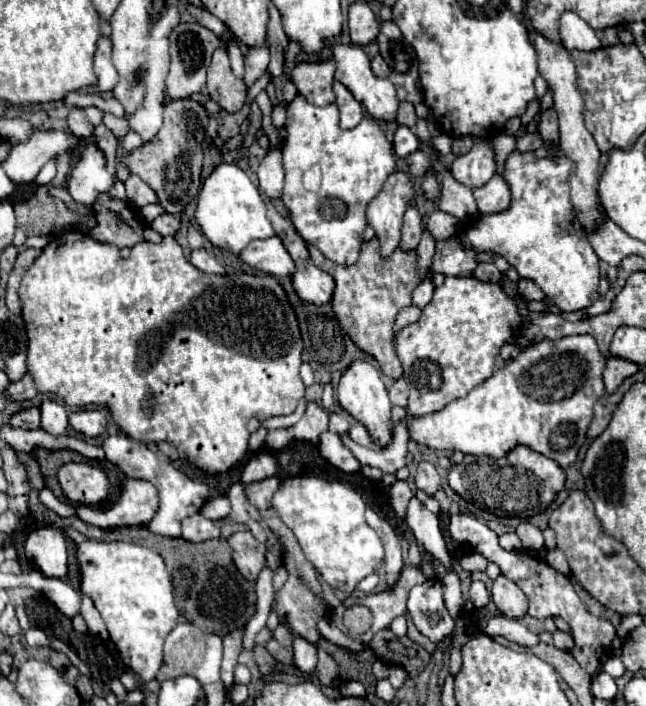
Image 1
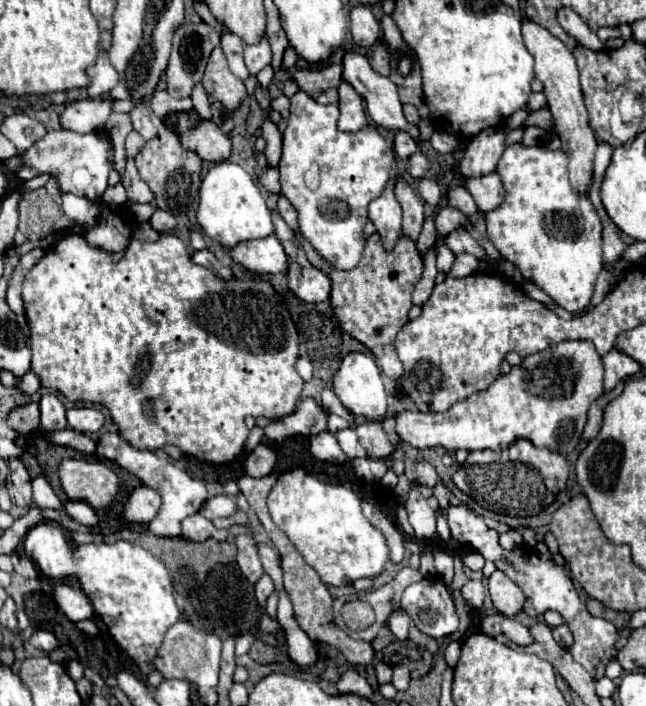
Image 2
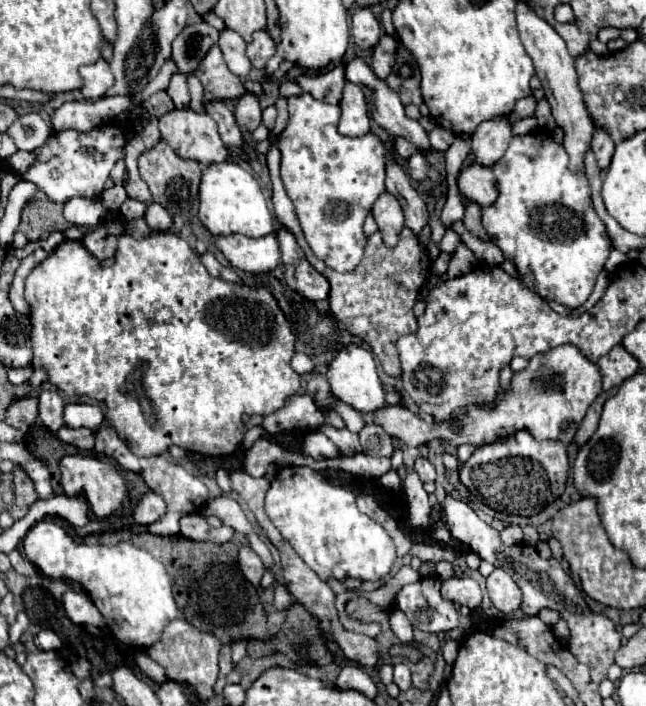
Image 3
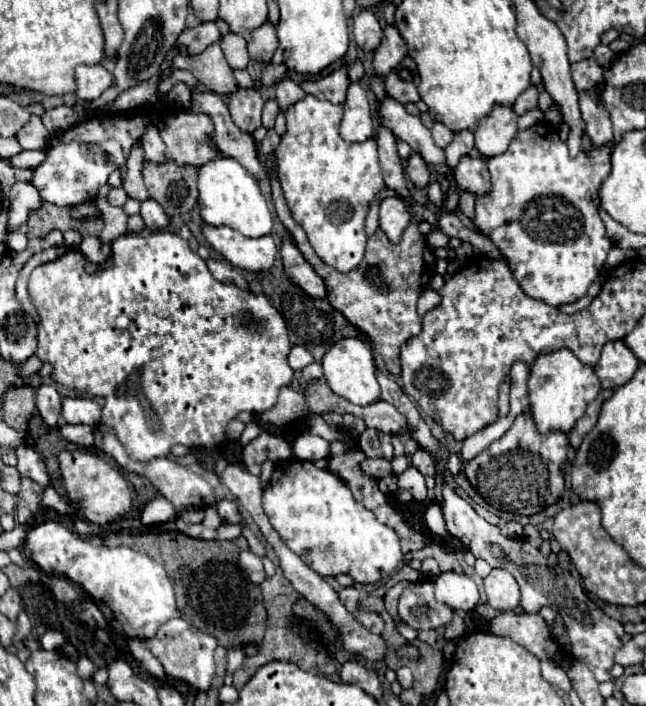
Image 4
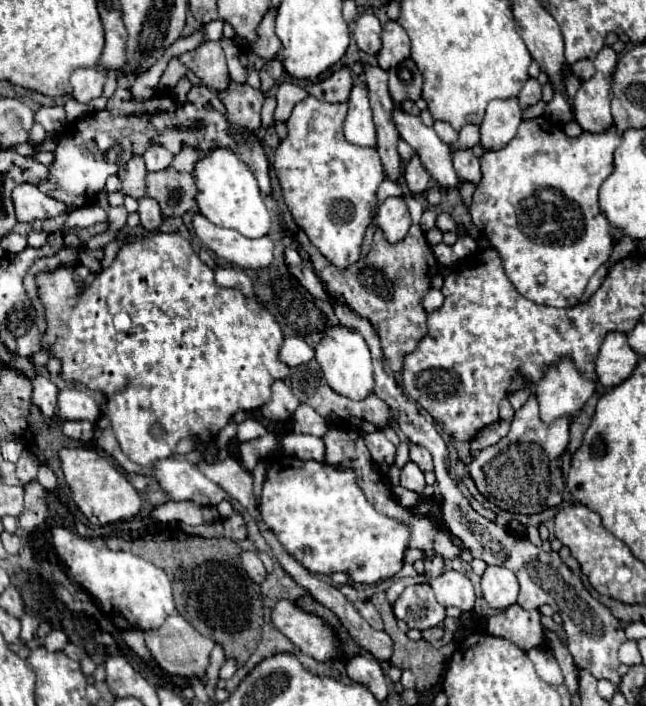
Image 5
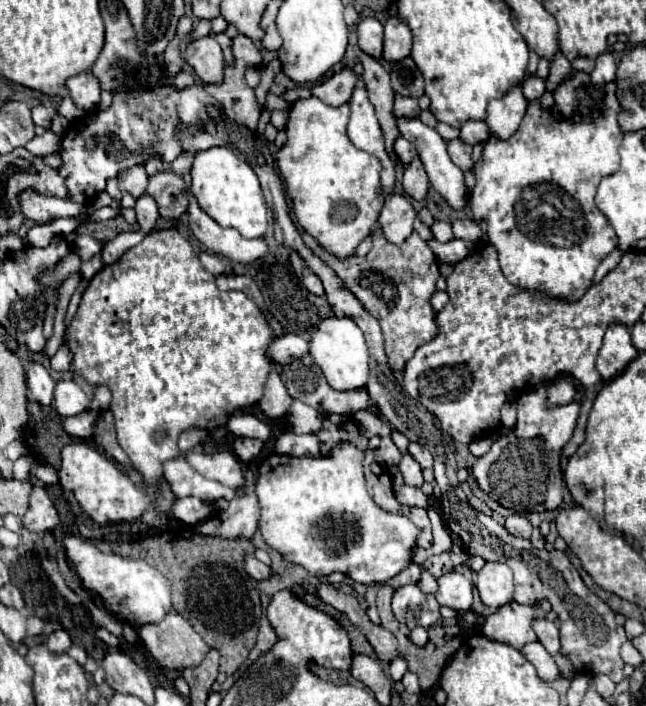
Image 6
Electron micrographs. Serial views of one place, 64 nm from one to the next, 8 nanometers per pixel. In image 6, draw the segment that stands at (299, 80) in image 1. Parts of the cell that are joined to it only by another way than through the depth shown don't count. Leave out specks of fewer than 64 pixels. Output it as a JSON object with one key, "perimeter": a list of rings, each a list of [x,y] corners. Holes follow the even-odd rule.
{"perimeter":[[[344,68],[340,72],[336,72],[332,78],[314,84],[312,86],[312,96],[320,98],[322,102],[330,104],[330,106],[342,106],[350,100],[352,90],[356,84],[356,74],[352,72],[352,68]]]}

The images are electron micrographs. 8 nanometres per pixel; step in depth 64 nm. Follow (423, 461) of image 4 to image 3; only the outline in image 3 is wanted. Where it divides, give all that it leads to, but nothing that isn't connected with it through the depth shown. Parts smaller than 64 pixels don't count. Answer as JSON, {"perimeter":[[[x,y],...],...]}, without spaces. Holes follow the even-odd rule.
{"perimeter":[[[418,458],[416,460],[416,472],[422,478],[422,482],[434,482],[436,480],[436,470],[426,458]]]}

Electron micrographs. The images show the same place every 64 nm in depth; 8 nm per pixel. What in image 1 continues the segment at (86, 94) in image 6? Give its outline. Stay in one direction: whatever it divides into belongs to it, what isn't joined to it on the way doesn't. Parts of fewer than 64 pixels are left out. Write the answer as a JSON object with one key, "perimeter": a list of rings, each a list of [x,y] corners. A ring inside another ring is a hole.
{"perimeter":[[[100,36],[96,44],[94,56],[94,74],[98,76],[96,90],[106,92],[118,84],[118,72],[112,64],[112,40],[108,36]]]}

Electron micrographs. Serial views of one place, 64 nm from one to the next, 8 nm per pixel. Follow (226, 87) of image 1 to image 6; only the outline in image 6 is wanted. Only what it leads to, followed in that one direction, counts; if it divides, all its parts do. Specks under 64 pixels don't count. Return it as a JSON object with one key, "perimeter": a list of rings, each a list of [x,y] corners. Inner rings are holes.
{"perimeter":[[[212,36],[190,42],[184,50],[184,60],[194,68],[204,84],[222,84],[226,62],[220,44]]]}

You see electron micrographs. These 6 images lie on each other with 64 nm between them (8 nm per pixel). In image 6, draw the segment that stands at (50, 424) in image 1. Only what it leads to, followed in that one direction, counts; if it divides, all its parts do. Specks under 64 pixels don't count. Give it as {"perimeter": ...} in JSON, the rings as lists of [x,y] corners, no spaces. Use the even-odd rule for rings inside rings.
{"perimeter":[[[30,362],[26,364],[26,378],[28,378],[28,400],[38,402],[40,406],[50,406],[54,400],[54,380],[50,378],[48,370],[42,364]]]}

